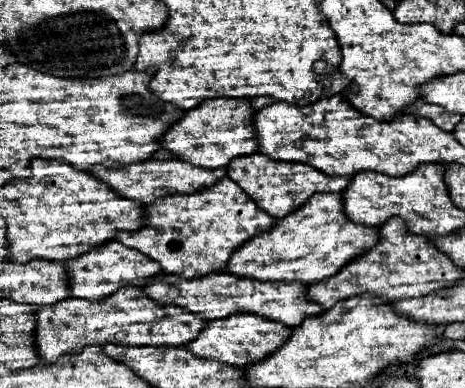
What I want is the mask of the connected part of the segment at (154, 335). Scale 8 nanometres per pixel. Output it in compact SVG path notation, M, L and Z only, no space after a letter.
M123 286L103 302L87 302L67 298L53 306L37 310L35 330L36 350L45 364L57 362L63 354L77 354L91 344L121 344L121 346L187 346L207 326L207 320L191 314L175 304L159 304L141 288Z

